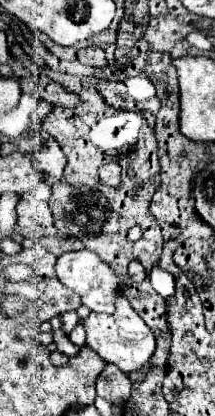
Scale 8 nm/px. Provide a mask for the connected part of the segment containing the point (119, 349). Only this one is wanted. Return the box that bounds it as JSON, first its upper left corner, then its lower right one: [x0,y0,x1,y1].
[83,296,155,374]

